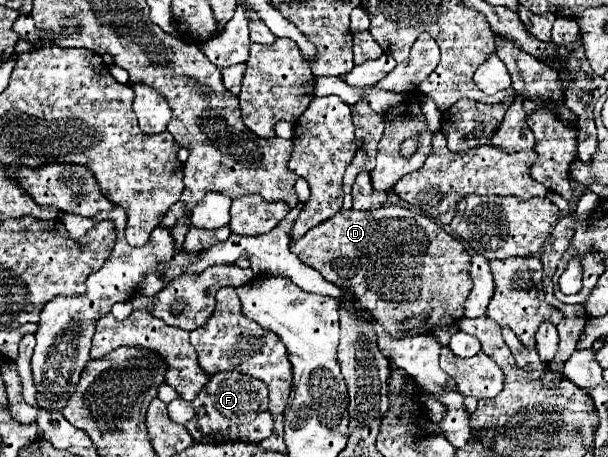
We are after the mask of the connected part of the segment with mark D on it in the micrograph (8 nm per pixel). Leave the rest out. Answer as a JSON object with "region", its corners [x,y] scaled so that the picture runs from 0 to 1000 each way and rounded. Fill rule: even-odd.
{"region":[[[633,449],[617,462],[558,462],[551,475],[531,484],[518,501],[505,505],[475,545],[505,580],[521,589],[538,615],[554,628],[581,628],[581,641],[597,676],[646,737],[666,737],[663,711],[676,694],[702,694],[702,711],[748,711],[765,685],[765,654],[775,637],[771,611],[771,554],[758,536],[758,523],[738,514],[722,488],[686,470],[676,457],[656,449]]]}

